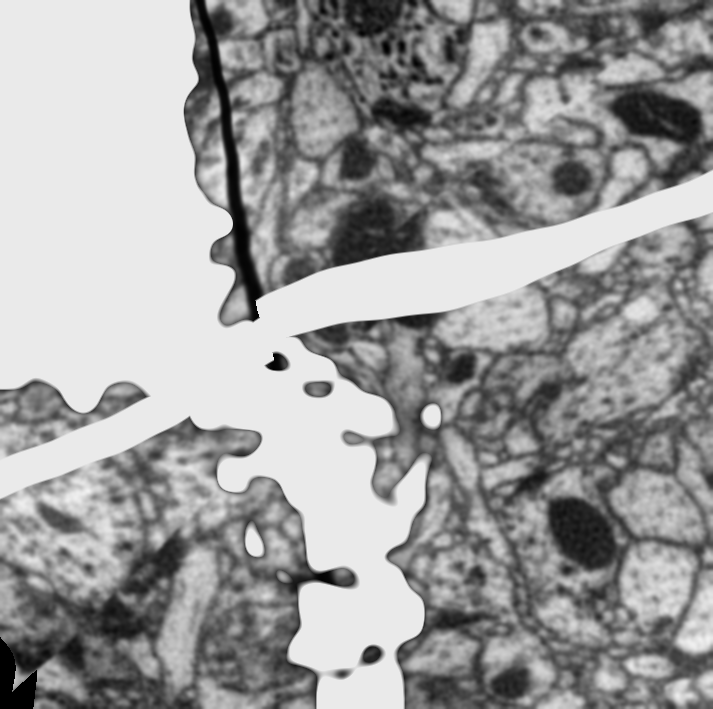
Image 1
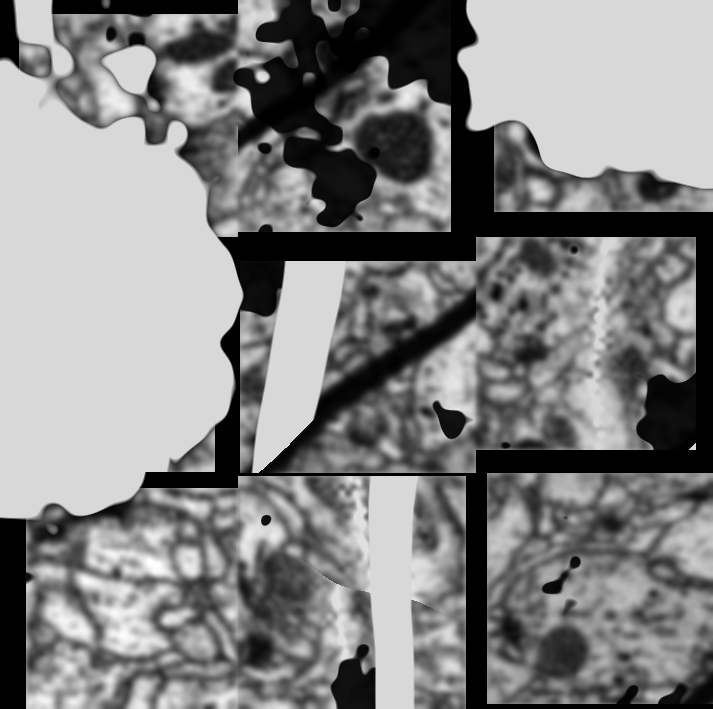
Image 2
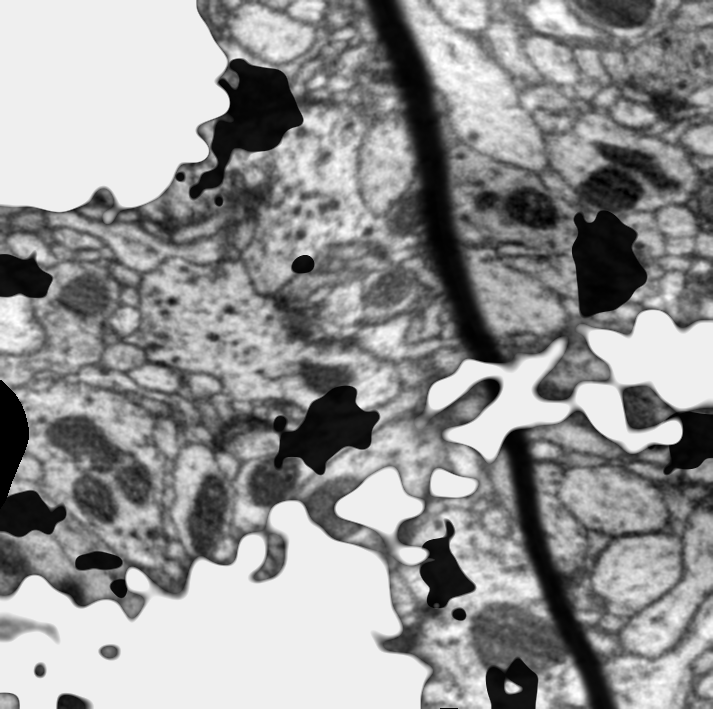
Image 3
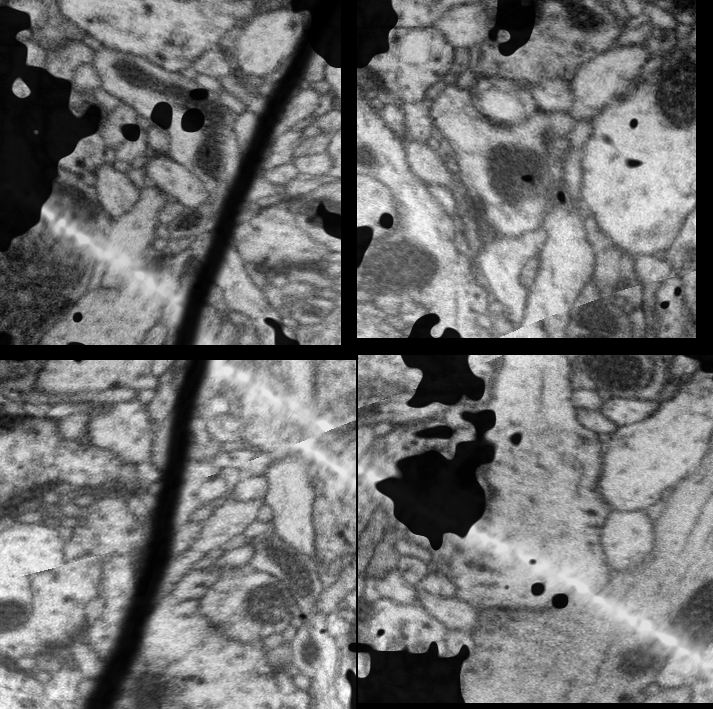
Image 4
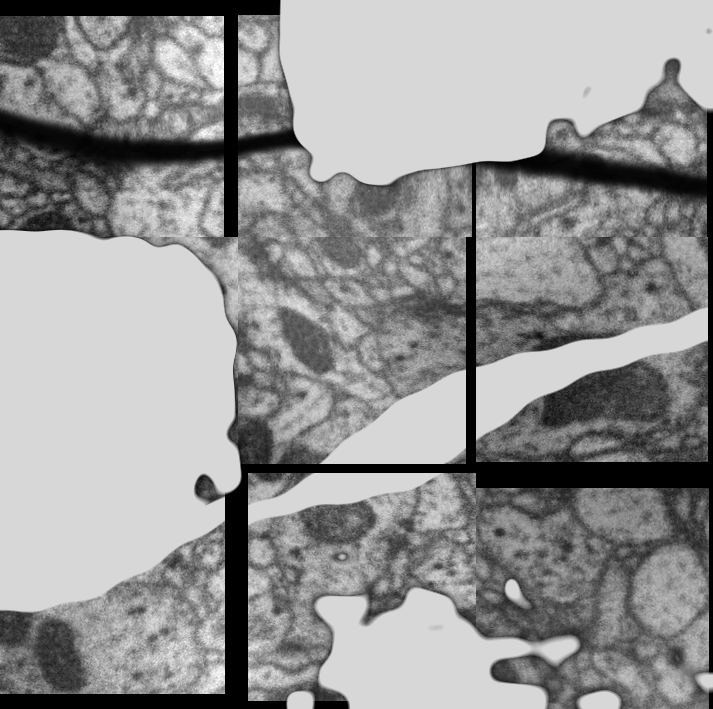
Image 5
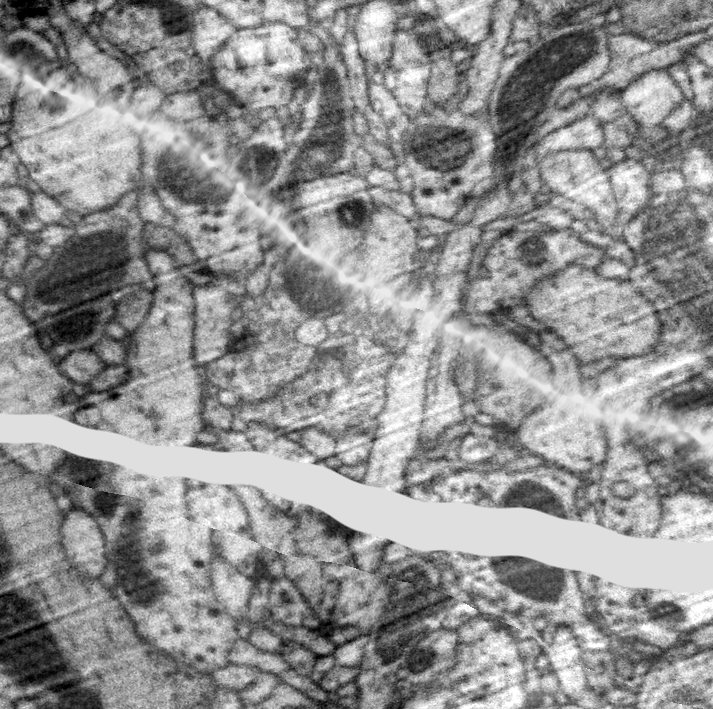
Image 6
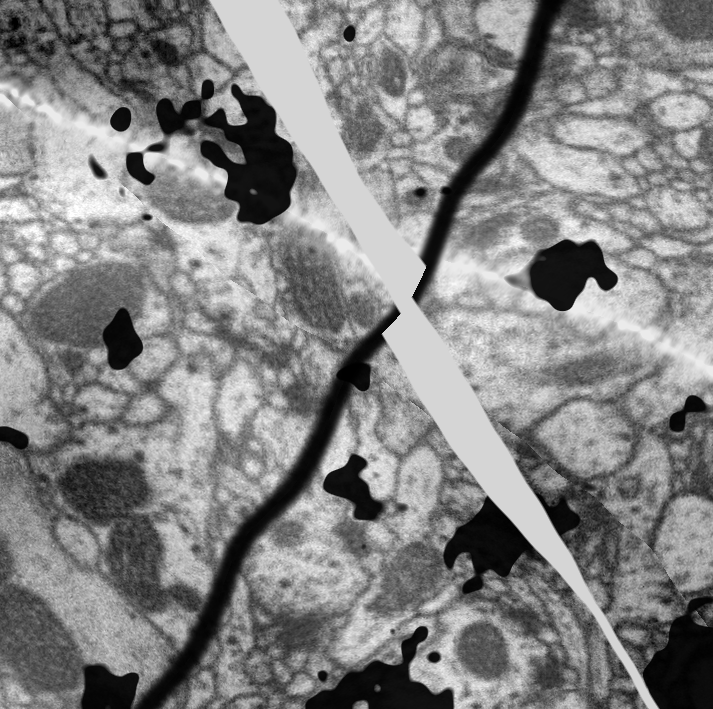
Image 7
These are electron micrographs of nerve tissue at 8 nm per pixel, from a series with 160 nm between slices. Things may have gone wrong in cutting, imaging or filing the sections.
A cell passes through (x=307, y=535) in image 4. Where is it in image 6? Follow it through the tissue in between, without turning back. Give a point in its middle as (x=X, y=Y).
(x=395, y=443)

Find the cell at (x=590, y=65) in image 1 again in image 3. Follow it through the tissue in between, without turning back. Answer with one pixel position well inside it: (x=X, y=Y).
(x=628, y=113)

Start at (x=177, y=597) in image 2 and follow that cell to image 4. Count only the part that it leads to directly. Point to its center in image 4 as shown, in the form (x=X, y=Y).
(x=624, y=412)

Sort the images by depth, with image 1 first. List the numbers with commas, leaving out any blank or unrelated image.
1, 2, 3, 5, 7, 6, 4

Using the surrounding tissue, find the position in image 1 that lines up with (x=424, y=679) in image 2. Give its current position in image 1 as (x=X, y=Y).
(x=304, y=684)

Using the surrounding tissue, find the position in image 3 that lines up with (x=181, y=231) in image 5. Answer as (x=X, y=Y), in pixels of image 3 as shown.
(x=228, y=299)

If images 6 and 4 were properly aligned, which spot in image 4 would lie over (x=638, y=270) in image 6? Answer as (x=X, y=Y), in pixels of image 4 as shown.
(x=83, y=283)

